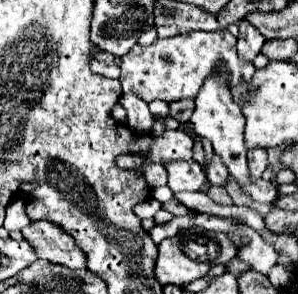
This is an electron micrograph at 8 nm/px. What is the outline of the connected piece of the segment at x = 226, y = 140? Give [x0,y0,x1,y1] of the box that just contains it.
[191,70,279,204]

